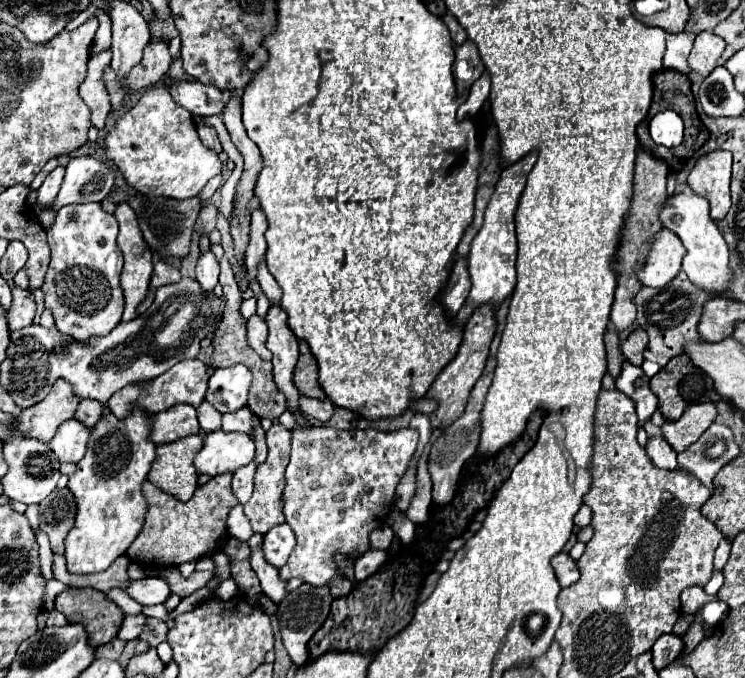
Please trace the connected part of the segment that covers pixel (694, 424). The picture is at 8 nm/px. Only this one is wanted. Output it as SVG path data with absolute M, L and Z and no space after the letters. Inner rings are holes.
M705 402L705 404L691 404L683 416L675 422L665 422L661 426L663 438L677 450L683 452L687 450L693 442L699 440L699 436L715 422L717 410L715 404Z

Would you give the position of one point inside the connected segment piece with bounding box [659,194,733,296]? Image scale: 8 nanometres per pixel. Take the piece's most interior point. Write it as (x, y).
(706, 263)

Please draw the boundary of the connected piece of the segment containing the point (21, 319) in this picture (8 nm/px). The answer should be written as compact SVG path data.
M13 286L13 302L11 308L7 312L7 322L9 322L9 330L19 330L31 324L35 316L35 300L31 290Z

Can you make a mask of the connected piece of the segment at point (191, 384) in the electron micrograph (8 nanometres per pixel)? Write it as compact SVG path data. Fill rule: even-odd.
M197 358L183 360L183 362L178 362L171 370L167 370L165 374L161 374L155 380L149 380L149 382L143 382L143 384L125 386L107 404L109 404L111 412L115 416L119 416L119 418L123 418L123 416L129 414L129 406L139 406L139 408L143 408L143 410L147 410L151 414L169 410L175 404L199 406L203 402L203 398L205 398L205 392L207 392L207 380L209 380L207 366L201 360L197 360Z

